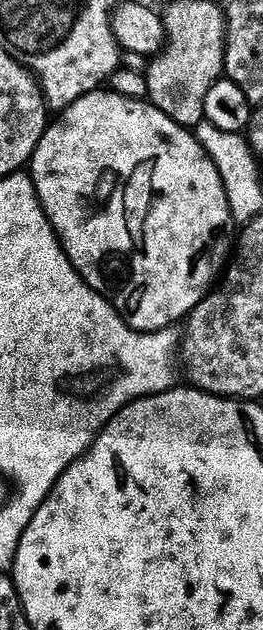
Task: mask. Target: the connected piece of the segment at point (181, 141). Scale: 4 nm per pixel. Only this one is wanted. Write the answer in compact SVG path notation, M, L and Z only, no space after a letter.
M99 89L80 97L55 119L58 120L55 123L53 120L47 126L44 137L28 164L28 174L34 180L34 188L40 205L52 229L57 233L59 241L62 242L68 261L72 261L72 265L80 273L82 280L93 291L100 293L100 297L107 299L132 329L157 333L189 319L196 305L200 305L200 301L204 301L215 284L219 282L232 251L232 235L230 239L232 220L228 209L228 193L224 193L224 181L220 181L220 173L216 173L216 165L212 157L204 153L197 134L176 125L172 117L160 113L160 109L156 109L150 102L125 99L123 95L117 95L115 91L109 89Z

